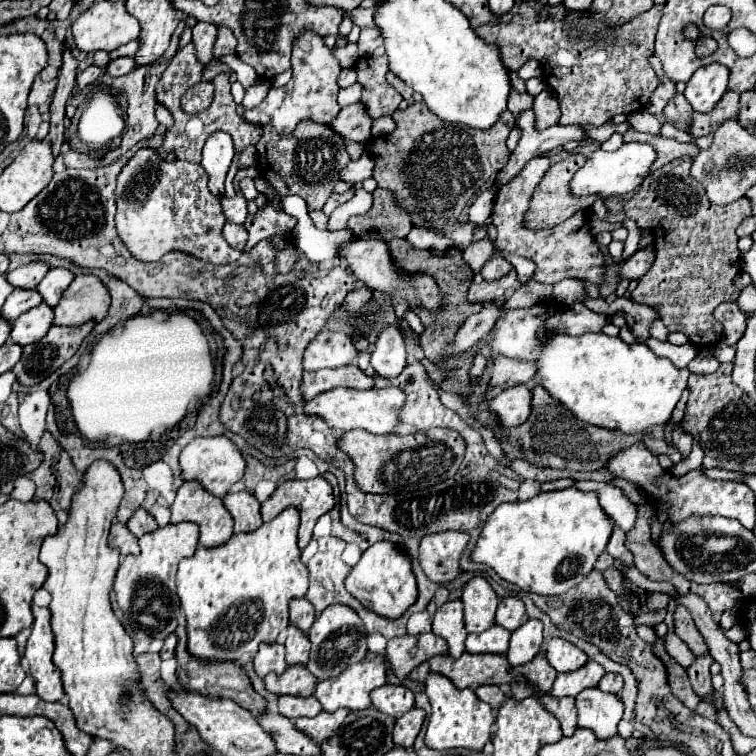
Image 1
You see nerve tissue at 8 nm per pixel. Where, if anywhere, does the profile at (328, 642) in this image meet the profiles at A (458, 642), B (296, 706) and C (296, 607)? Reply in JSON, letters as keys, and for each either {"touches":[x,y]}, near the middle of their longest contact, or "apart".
{"A":"apart","B":"apart","C":{"touches":[312,624]}}

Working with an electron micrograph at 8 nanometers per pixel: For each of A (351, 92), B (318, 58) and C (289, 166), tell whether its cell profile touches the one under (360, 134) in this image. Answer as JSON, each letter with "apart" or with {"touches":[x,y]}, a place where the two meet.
{"A":{"touches":[350,104]},"B":{"touches":[334,117]},"C":{"touches":[335,133]}}

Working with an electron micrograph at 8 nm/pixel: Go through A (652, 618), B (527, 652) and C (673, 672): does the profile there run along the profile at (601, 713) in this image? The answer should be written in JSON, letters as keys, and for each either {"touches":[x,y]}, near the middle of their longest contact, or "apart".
{"A":"apart","B":"apart","C":"apart"}

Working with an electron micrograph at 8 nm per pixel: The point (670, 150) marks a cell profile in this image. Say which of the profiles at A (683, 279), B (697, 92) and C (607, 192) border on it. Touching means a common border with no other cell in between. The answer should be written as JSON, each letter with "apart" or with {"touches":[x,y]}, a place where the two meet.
{"A":{"touches":[670,161]},"B":"apart","C":{"touches":[648,144]}}

